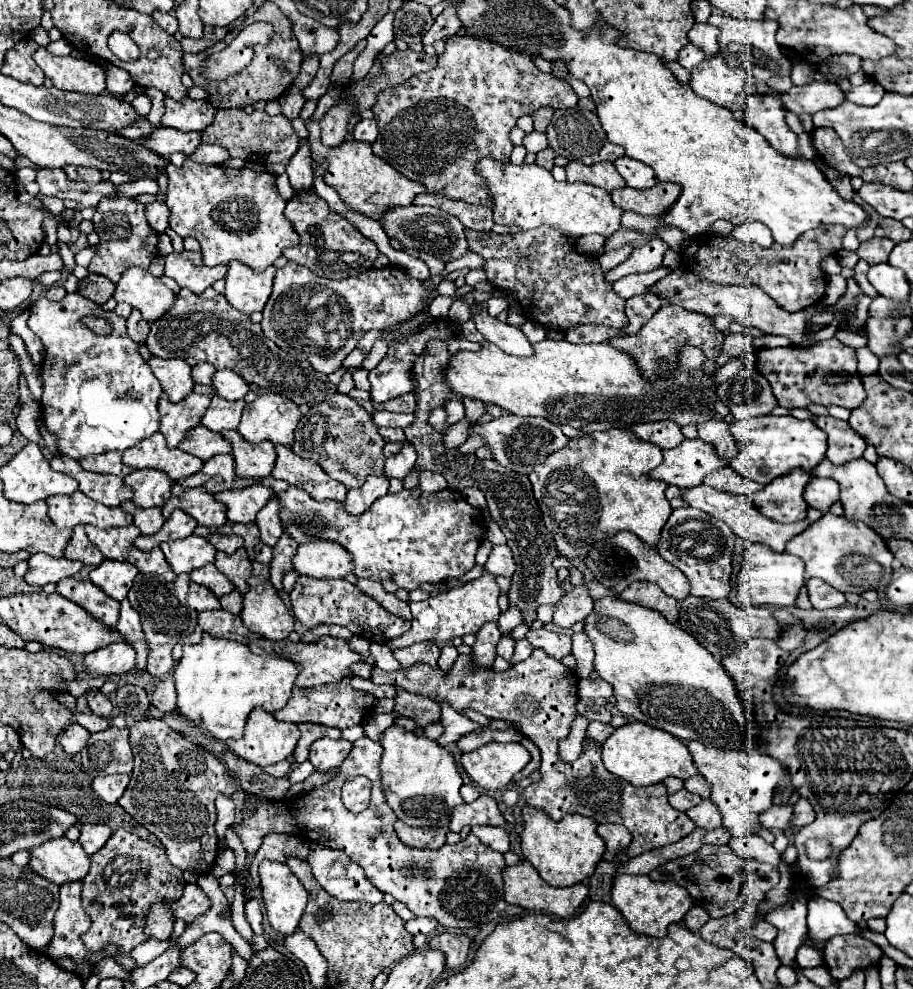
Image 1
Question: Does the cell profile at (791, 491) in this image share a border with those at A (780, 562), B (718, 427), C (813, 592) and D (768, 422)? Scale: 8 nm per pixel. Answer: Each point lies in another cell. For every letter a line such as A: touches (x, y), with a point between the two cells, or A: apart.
A: apart
B: apart
C: apart
D: touches (788, 474)

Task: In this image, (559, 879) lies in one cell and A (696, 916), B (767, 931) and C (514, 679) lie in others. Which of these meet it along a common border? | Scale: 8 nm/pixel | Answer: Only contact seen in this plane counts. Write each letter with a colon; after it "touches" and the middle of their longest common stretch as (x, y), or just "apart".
A: apart
B: apart
C: touches (548, 815)

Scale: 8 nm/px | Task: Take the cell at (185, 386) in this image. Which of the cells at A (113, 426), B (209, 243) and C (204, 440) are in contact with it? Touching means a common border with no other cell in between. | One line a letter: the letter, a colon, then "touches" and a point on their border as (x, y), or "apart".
A: touches (155, 377)
B: apart
C: apart

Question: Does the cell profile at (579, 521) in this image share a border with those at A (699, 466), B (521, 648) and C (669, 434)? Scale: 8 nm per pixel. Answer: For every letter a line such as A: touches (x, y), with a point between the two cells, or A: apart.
A: touches (654, 468)
B: apart
C: touches (646, 440)

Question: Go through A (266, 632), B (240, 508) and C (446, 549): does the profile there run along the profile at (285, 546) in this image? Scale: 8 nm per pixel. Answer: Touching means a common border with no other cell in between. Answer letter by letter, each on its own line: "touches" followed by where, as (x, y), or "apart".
A: touches (272, 586)
B: apart
C: touches (291, 538)

